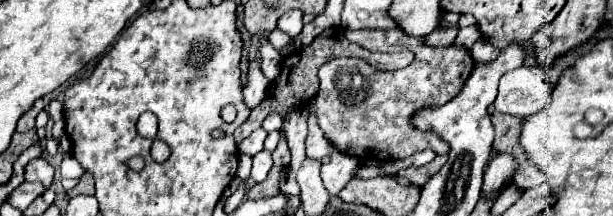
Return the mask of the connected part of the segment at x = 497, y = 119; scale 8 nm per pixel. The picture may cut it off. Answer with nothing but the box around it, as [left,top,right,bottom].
[489,105,527,161]

